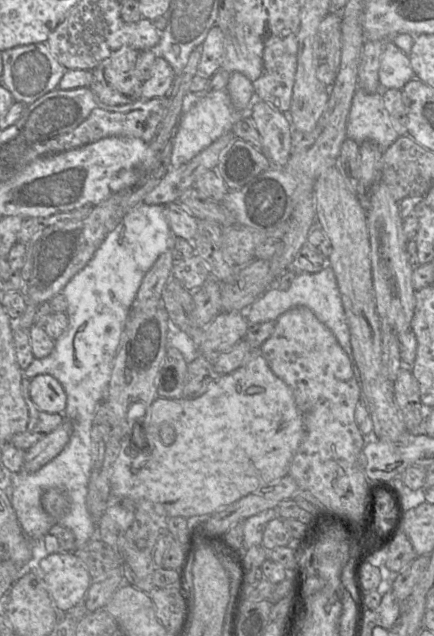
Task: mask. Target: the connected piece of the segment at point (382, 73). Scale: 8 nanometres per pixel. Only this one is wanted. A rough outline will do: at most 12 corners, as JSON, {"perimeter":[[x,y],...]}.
{"perimeter":[[391,41],[380,58],[381,89],[400,89],[415,77],[410,59]]}

